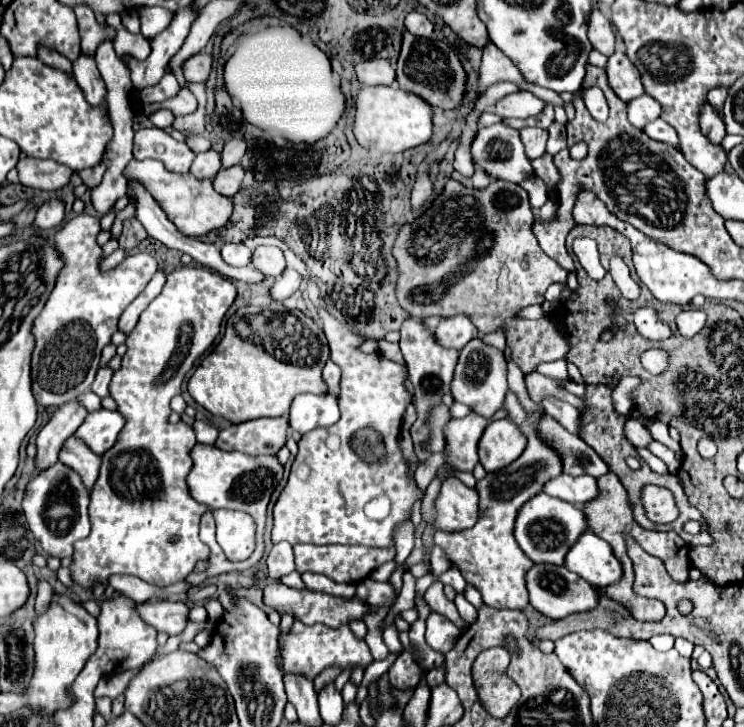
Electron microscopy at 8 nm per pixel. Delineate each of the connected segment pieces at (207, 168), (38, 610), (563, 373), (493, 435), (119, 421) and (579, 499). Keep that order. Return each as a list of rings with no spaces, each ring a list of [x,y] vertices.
[[[205,151],[199,153],[191,165],[191,175],[199,179],[213,179],[221,169],[221,157],[217,151]]]
[[[39,581],[39,591],[37,591],[37,601],[35,601],[35,615],[43,615],[49,609],[49,603],[53,599],[53,589],[45,583]]]
[[[549,361],[549,363],[539,363],[539,367],[535,367],[537,373],[547,375],[547,377],[561,377],[567,379],[567,365],[565,361]]]
[[[509,419],[491,421],[479,441],[479,461],[485,471],[497,471],[513,463],[525,449],[527,439]]]
[[[99,409],[89,413],[85,423],[77,429],[77,437],[83,439],[97,455],[103,455],[115,441],[119,431],[123,429],[123,415],[119,411],[107,411]]]
[[[559,475],[555,479],[551,479],[543,491],[551,497],[559,497],[563,501],[569,501],[573,505],[583,507],[585,503],[589,503],[591,499],[599,497],[599,487],[597,487],[597,479],[591,475],[581,475],[581,477],[573,477],[573,475]]]

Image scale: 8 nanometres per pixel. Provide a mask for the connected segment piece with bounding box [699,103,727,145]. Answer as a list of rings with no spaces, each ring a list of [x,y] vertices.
[[[709,103],[703,105],[703,109],[701,109],[701,121],[699,121],[699,123],[701,123],[703,135],[705,135],[711,143],[715,143],[715,145],[719,145],[719,143],[723,141],[723,137],[727,135],[723,119],[719,119],[719,117],[715,115],[715,111],[711,109]]]

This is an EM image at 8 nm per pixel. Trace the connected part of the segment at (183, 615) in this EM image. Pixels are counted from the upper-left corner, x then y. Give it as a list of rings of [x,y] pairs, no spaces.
[[[145,601],[137,603],[139,617],[167,635],[181,635],[187,625],[189,607],[181,601]]]

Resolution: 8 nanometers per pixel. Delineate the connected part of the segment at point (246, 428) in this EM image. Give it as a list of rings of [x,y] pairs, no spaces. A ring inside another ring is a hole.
[[[267,417],[235,423],[223,429],[215,447],[223,451],[241,451],[247,455],[277,455],[287,441],[289,421],[285,417]]]

